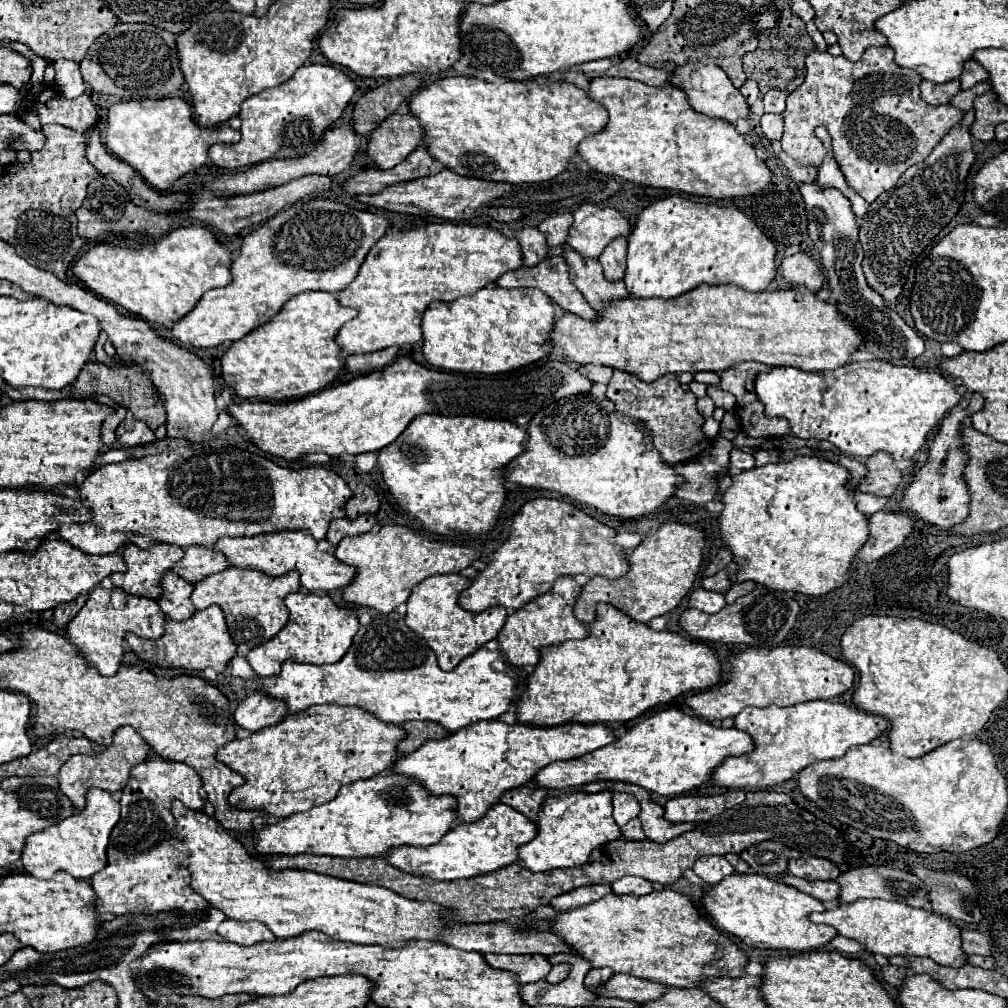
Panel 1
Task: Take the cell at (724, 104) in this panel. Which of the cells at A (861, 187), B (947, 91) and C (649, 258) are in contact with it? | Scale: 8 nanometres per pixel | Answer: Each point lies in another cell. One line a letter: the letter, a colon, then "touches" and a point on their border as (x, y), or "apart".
A: apart
B: apart
C: apart

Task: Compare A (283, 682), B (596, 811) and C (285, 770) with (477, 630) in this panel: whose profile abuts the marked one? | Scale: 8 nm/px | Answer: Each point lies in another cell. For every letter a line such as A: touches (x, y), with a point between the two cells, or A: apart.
A: touches (433, 650)
B: apart
C: apart

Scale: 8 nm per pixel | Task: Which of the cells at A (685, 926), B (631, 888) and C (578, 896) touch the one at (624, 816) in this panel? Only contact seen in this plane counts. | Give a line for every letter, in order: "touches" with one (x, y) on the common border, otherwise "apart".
A: apart
B: apart
C: apart

